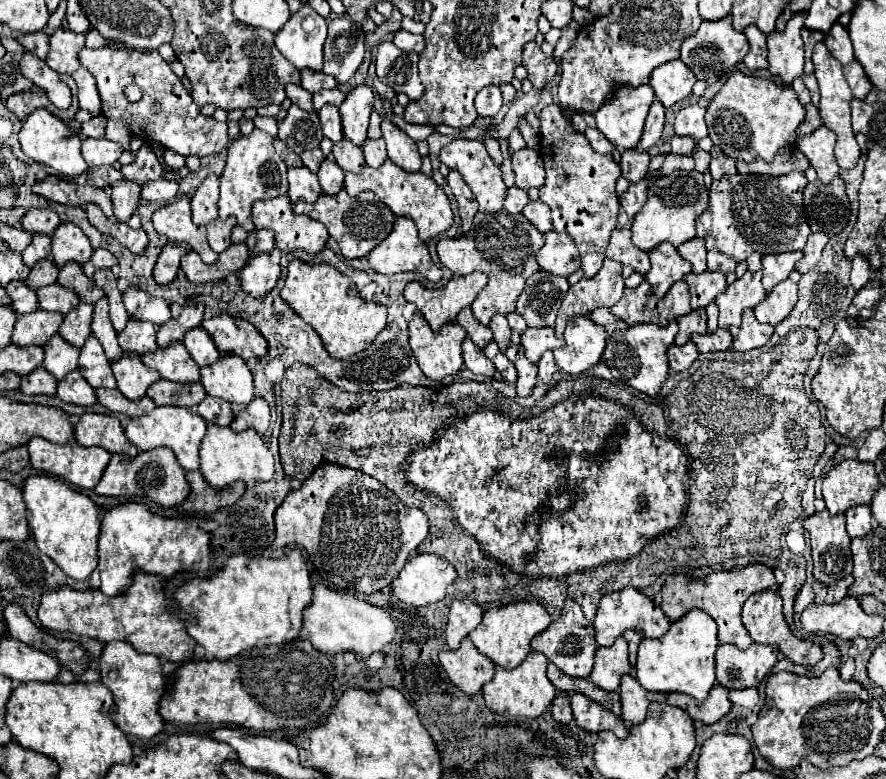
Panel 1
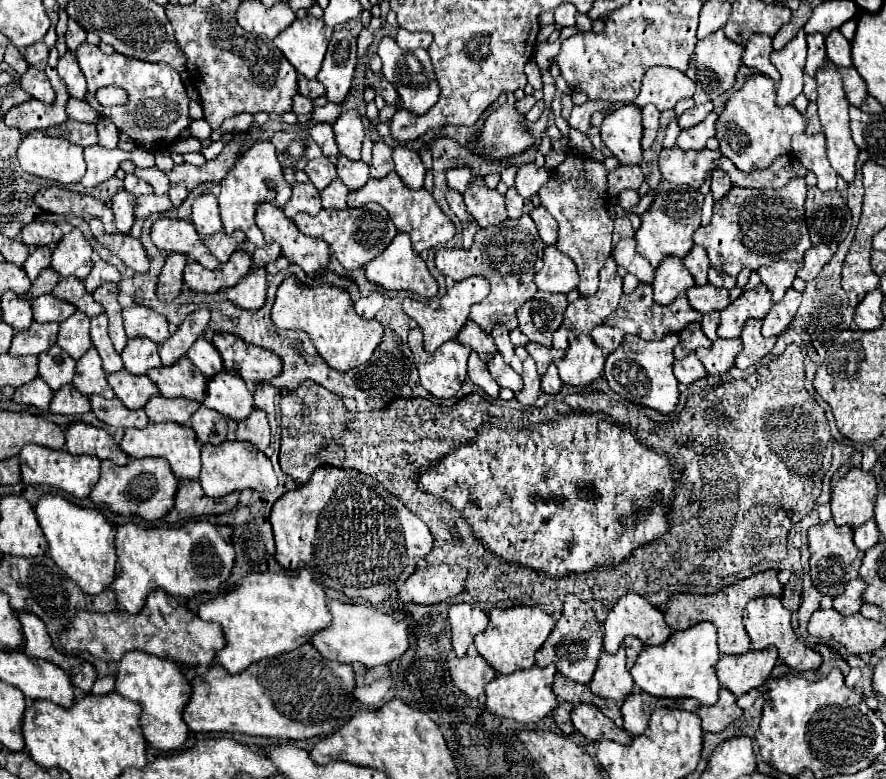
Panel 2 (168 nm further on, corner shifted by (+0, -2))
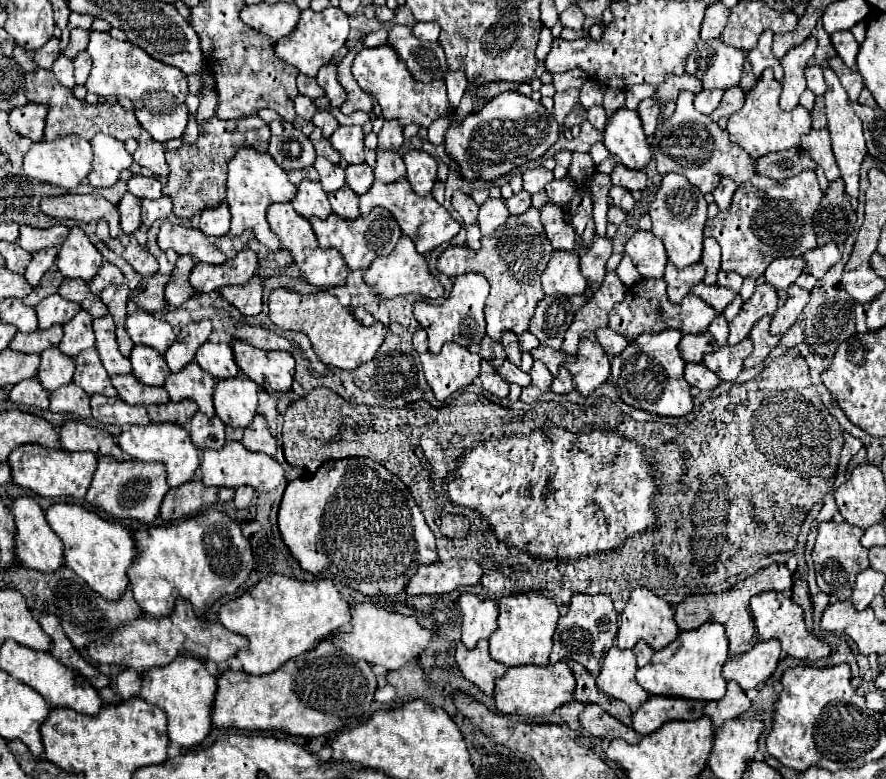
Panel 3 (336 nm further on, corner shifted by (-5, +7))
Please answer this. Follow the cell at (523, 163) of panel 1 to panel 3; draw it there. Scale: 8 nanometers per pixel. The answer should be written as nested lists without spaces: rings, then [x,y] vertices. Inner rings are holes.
[[[535,167],[535,169],[527,169],[523,173],[523,189],[529,193],[537,193],[543,191],[545,185],[553,179],[553,171],[545,169],[545,167]]]

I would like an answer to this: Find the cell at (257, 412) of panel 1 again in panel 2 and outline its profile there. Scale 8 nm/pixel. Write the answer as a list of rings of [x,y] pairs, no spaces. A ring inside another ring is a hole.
[[[254,408],[250,418],[246,418],[244,422],[238,424],[236,440],[250,442],[256,450],[264,452],[268,448],[268,444],[270,444],[270,426],[268,426],[266,412]]]

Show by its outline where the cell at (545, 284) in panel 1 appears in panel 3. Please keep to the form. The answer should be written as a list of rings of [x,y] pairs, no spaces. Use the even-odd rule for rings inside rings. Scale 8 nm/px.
[[[545,295],[535,309],[533,321],[529,323],[529,331],[539,339],[541,345],[549,345],[553,349],[561,349],[563,335],[571,325],[575,311],[587,301],[583,295]]]

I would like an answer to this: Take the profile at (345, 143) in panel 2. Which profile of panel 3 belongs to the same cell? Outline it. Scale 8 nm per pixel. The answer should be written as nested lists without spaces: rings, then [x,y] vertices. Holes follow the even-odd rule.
[[[339,125],[331,135],[331,145],[341,153],[347,163],[363,163],[365,161],[365,145],[363,145],[363,129],[361,125]]]

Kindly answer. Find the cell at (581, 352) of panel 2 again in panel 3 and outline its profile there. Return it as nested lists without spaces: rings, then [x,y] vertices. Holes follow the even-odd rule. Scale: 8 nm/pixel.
[[[583,337],[579,341],[579,351],[577,351],[577,361],[569,363],[565,361],[565,367],[571,371],[575,387],[579,389],[581,395],[593,393],[597,385],[607,381],[611,367],[609,367],[609,355],[597,345],[595,339]]]

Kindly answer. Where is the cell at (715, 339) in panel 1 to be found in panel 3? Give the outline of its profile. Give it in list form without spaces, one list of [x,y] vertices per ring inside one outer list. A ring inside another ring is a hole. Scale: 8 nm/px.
[[[747,337],[745,341],[737,343],[735,347],[725,345],[717,353],[707,353],[703,365],[707,365],[711,371],[715,371],[719,375],[719,379],[735,381],[743,369],[741,363],[751,353],[751,349],[753,349],[753,345],[751,345],[751,339]]]

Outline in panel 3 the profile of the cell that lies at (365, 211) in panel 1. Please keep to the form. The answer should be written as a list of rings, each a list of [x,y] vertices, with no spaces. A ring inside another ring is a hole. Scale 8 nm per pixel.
[[[373,207],[369,215],[365,215],[365,217],[359,215],[353,221],[345,221],[343,217],[337,217],[335,213],[331,213],[325,221],[319,221],[317,217],[309,217],[309,223],[317,235],[319,245],[337,247],[343,253],[343,259],[351,271],[367,269],[375,257],[389,255],[401,237],[401,229],[399,229],[395,217],[387,209],[381,209],[381,207]]]

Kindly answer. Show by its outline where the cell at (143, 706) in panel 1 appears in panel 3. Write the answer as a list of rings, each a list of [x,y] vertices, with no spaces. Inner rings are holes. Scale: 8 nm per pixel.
[[[175,657],[169,665],[153,667],[141,673],[141,693],[139,697],[151,705],[161,707],[167,713],[169,741],[181,747],[199,745],[211,731],[211,707],[213,695],[217,691],[215,677],[209,675],[205,665],[195,657]]]

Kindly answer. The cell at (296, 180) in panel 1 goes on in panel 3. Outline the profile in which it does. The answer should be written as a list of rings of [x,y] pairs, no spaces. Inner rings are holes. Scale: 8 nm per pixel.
[[[301,181],[291,205],[299,215],[303,215],[307,219],[313,215],[325,219],[331,213],[327,193],[321,189],[319,181]]]

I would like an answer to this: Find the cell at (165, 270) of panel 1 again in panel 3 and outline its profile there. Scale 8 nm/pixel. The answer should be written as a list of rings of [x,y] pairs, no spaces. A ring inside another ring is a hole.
[[[179,257],[175,263],[171,279],[165,287],[165,299],[173,307],[179,307],[187,297],[193,295],[193,287],[189,285],[189,273],[191,273],[193,265],[195,265],[195,261],[191,257]]]

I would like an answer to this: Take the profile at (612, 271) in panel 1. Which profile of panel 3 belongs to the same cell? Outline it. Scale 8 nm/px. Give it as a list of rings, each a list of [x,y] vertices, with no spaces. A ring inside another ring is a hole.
[[[607,271],[601,287],[593,293],[593,297],[575,313],[575,319],[571,323],[571,327],[565,333],[563,339],[563,351],[567,355],[575,355],[577,353],[577,343],[579,337],[585,331],[595,331],[599,327],[607,325],[607,313],[613,309],[615,303],[619,303],[625,297],[625,285],[621,283],[621,279],[617,277],[615,271]]]

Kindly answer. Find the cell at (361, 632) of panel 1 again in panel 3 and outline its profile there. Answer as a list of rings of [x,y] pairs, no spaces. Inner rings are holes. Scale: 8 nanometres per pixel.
[[[357,603],[351,607],[353,629],[349,633],[335,633],[333,645],[353,659],[363,659],[371,665],[383,665],[385,669],[401,669],[411,657],[417,657],[429,643],[431,633],[423,629],[413,615],[399,615],[375,607],[373,603]]]

